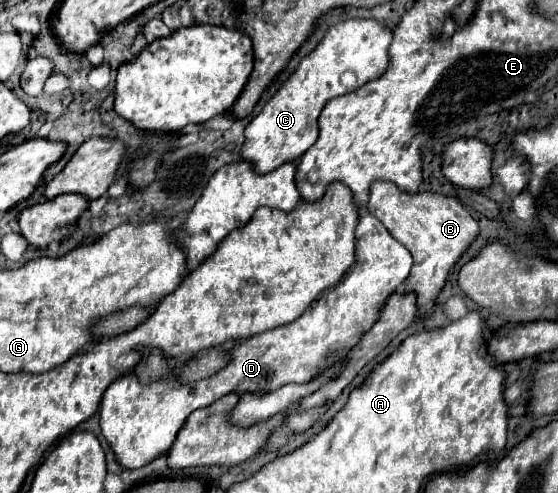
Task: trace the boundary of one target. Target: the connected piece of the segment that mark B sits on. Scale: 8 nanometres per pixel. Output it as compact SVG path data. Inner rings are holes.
M373 181L369 189L367 211L375 215L387 231L403 243L413 255L413 269L405 281L407 289L417 293L419 313L429 313L441 287L445 285L449 269L459 261L459 257L467 251L473 239L479 233L477 221L471 213L455 199L441 193L419 191L419 193L403 193L391 181Z

